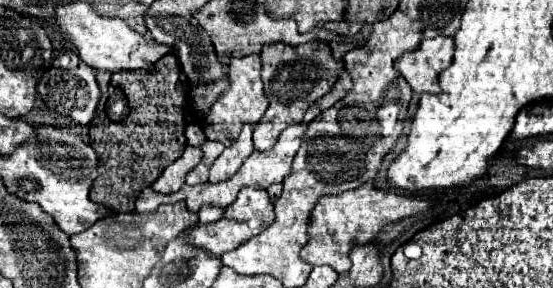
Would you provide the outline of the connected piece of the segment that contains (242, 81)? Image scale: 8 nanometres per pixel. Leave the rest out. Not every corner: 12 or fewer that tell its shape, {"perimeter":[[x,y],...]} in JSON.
{"perimeter":[[257,54],[231,58],[229,90],[203,120],[229,146],[269,106]]}

